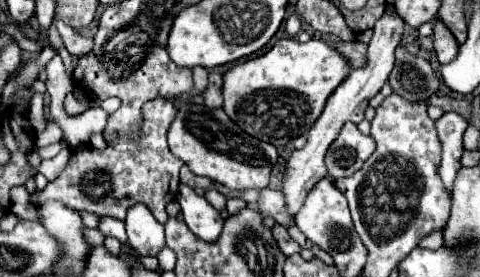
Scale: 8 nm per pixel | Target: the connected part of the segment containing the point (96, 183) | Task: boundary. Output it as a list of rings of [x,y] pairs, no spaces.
[[[156,97],[148,101],[142,109],[142,133],[136,139],[116,137],[102,151],[92,147],[72,151],[66,169],[54,181],[50,181],[46,189],[38,191],[38,203],[46,199],[60,199],[76,211],[88,211],[100,217],[116,217],[120,221],[126,219],[126,211],[132,205],[144,203],[160,223],[166,223],[166,205],[176,199],[178,171],[184,165],[170,153],[166,143],[166,133],[174,119],[176,107],[172,99]]]

